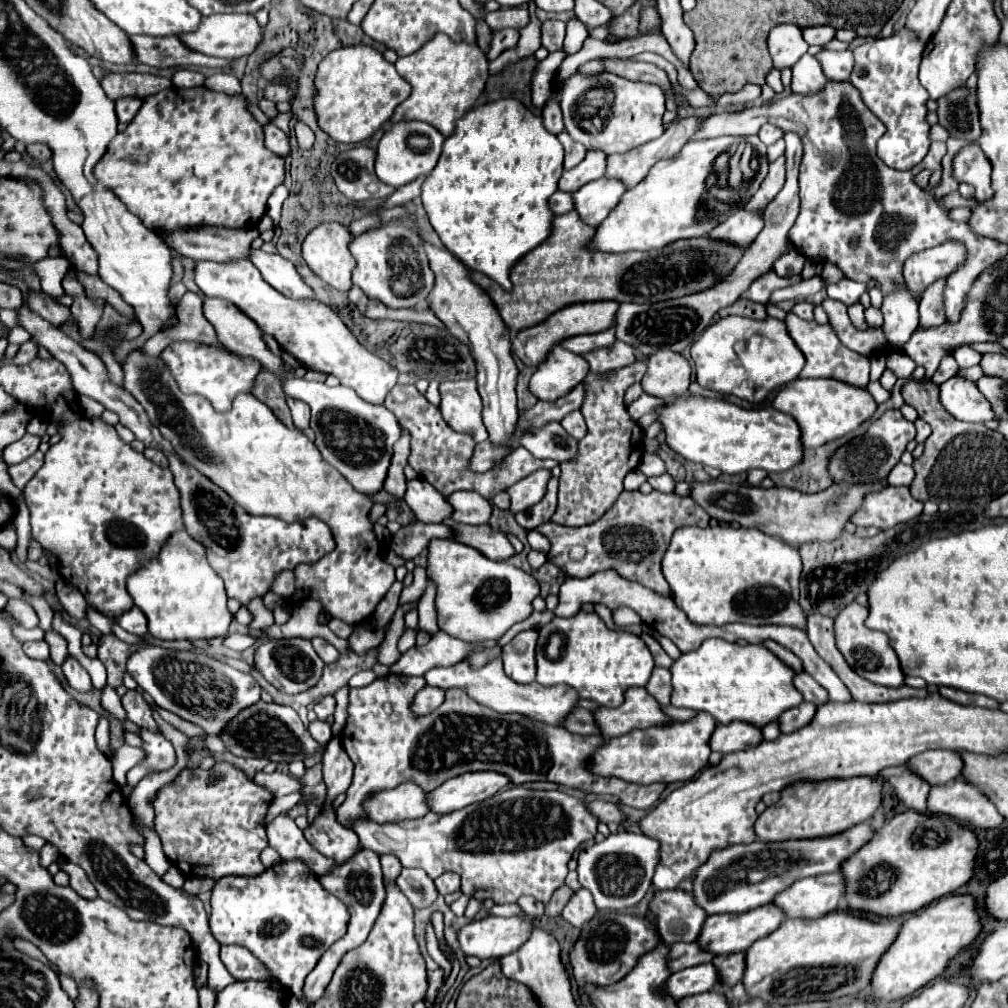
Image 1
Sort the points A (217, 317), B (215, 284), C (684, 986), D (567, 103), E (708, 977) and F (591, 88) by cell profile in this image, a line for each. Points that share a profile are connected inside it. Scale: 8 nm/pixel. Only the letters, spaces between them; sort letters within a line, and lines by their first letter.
A
B
C E
D F

